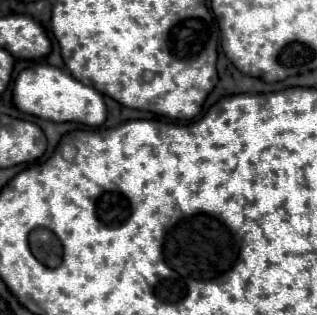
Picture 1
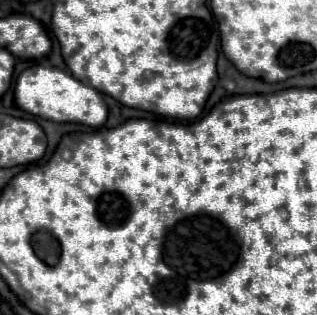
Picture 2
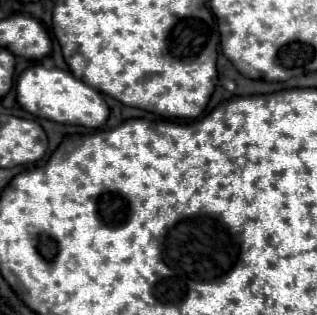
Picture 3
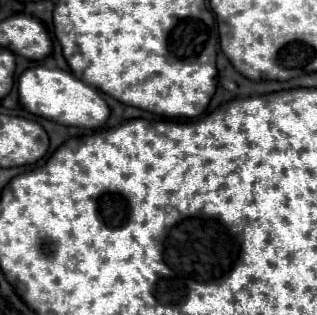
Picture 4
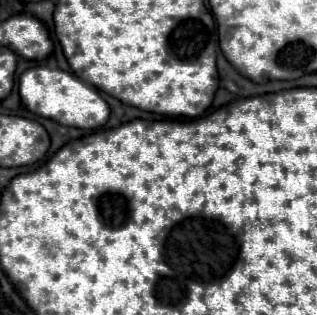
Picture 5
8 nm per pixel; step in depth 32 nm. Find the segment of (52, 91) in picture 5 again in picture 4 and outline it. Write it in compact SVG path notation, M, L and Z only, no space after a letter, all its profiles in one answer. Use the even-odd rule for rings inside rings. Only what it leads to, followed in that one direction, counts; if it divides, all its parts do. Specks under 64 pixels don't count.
M34 66L20 74L18 78L18 96L22 106L42 118L54 120L64 126L78 126L78 128L100 128L106 124L110 108L102 100L100 92L94 86L84 84L74 74L64 72L60 68L44 68Z

